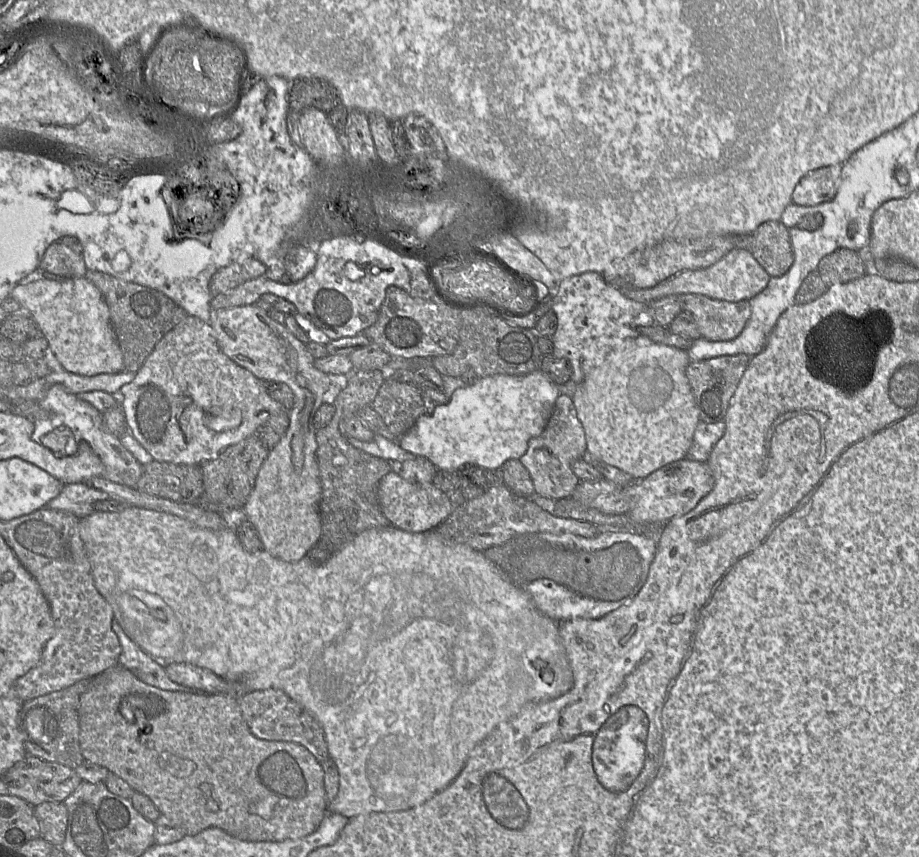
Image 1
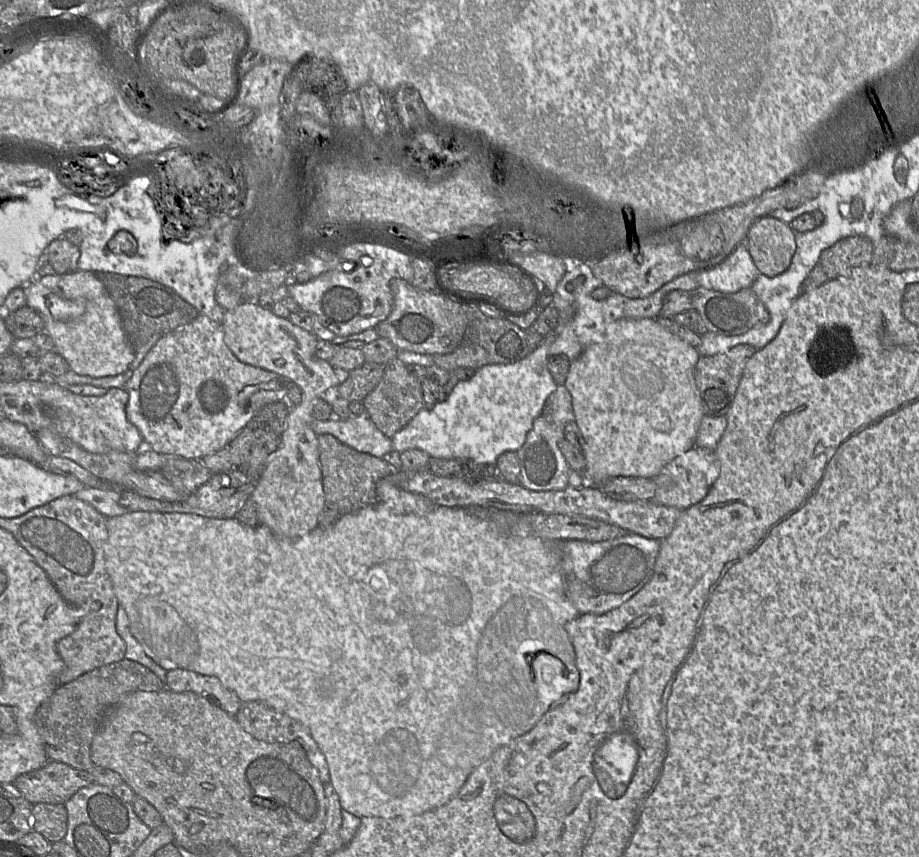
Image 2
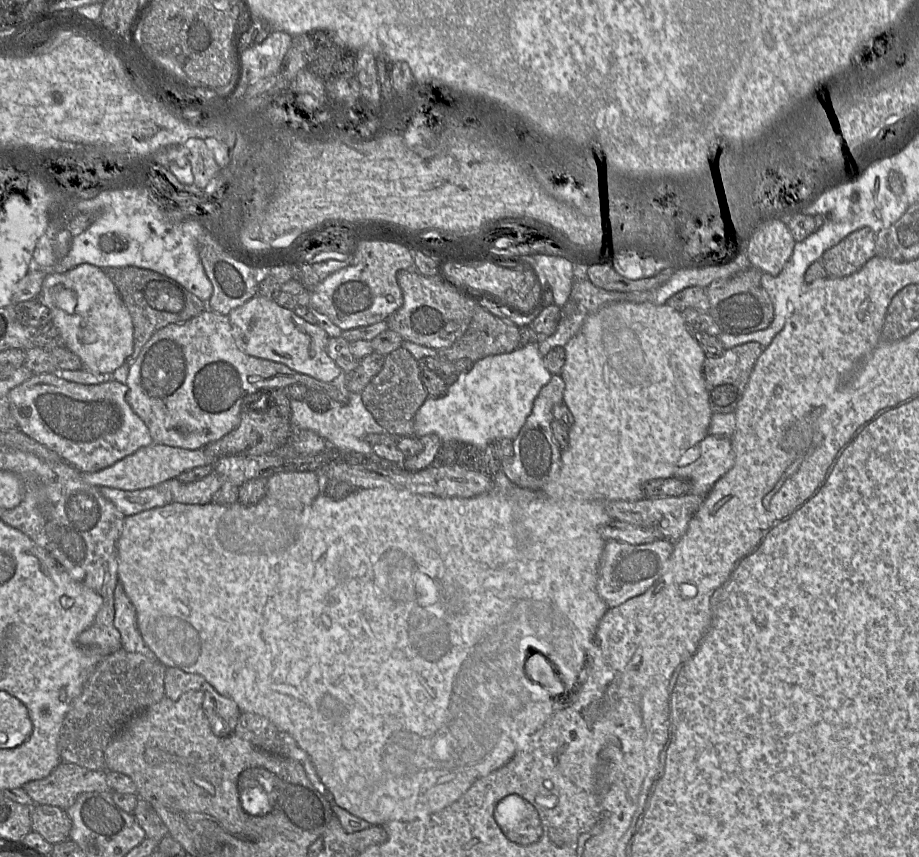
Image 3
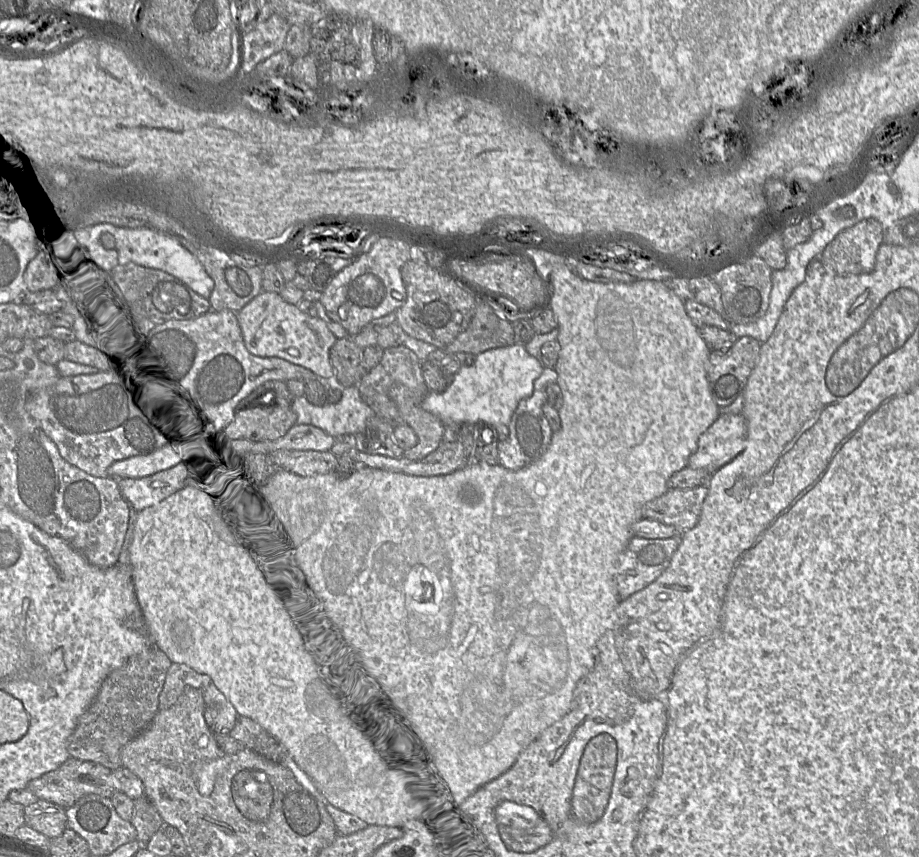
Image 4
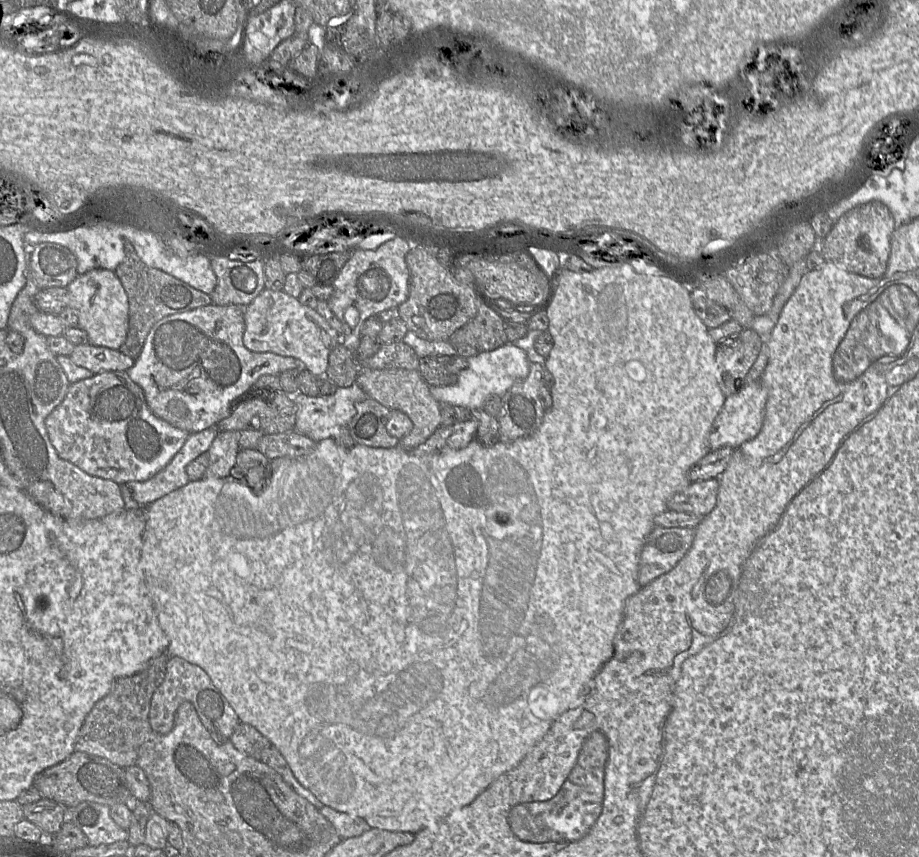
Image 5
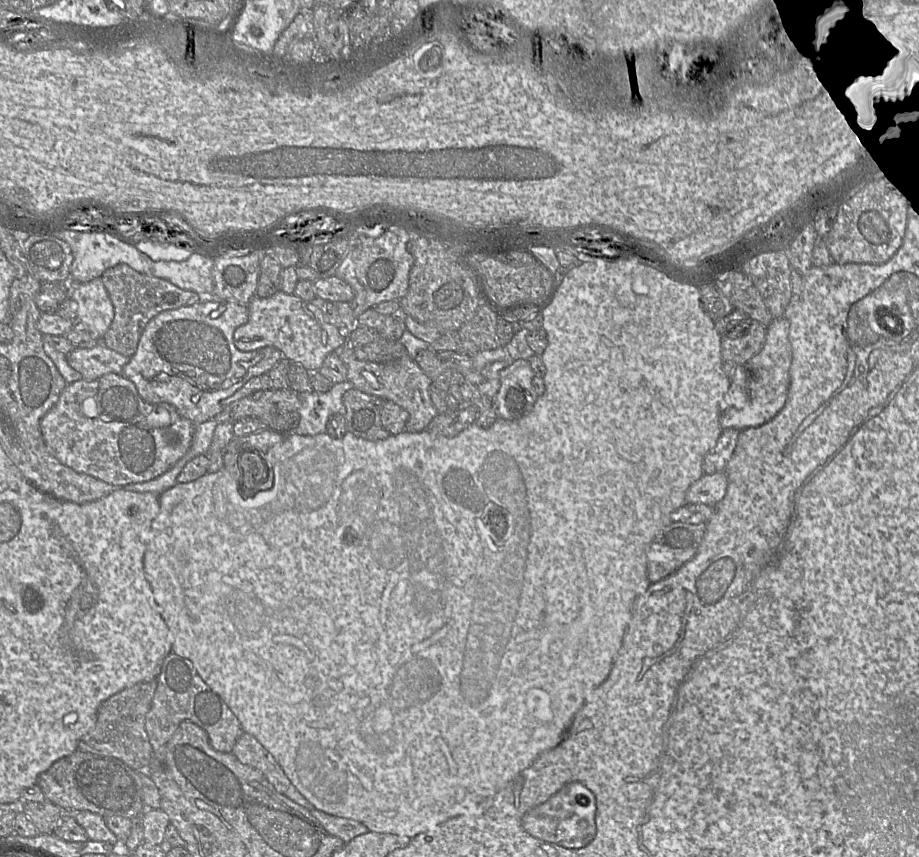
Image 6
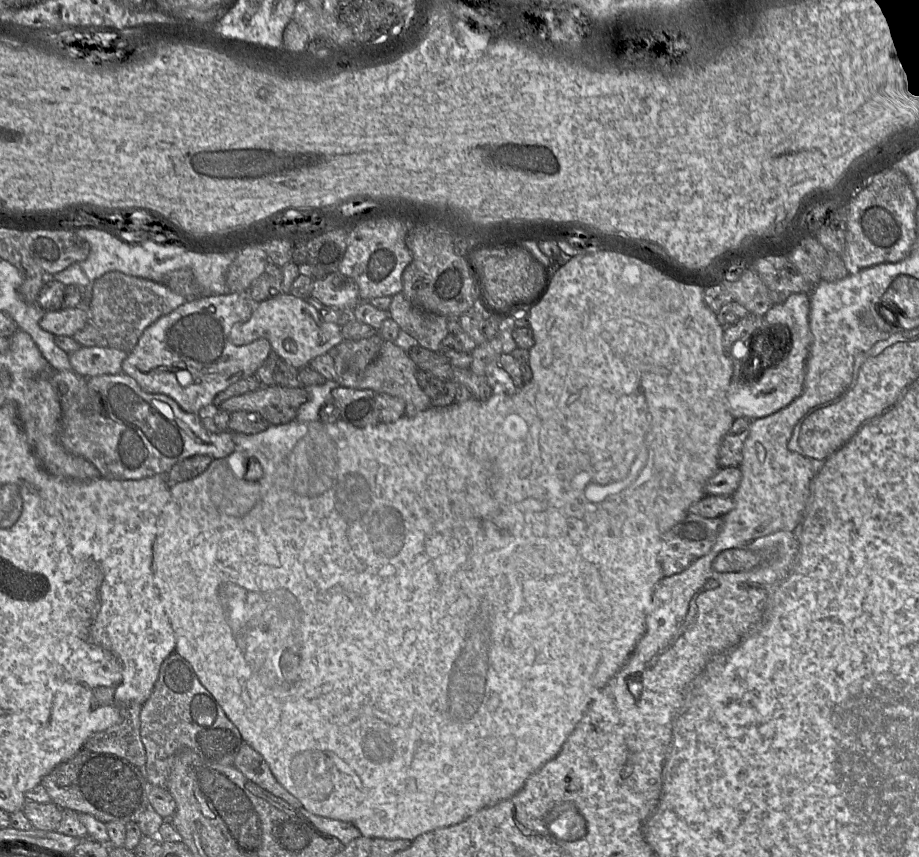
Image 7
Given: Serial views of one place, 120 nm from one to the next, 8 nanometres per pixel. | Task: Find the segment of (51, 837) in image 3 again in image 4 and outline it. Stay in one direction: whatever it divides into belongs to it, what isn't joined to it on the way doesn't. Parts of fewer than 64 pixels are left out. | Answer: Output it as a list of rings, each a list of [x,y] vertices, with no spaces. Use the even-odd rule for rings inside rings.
[[[43,799],[24,806],[24,818],[25,825],[49,839],[60,836],[67,828],[66,808]]]

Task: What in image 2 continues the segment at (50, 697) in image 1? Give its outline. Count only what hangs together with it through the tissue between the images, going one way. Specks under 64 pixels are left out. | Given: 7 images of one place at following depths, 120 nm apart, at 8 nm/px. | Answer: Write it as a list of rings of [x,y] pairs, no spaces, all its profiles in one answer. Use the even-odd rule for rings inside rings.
[[[126,658],[59,685],[52,696],[38,707],[35,715],[35,723],[41,733],[49,761],[89,770],[94,766],[90,754],[91,743],[104,712],[131,693],[158,692],[164,688],[165,684],[150,669]]]

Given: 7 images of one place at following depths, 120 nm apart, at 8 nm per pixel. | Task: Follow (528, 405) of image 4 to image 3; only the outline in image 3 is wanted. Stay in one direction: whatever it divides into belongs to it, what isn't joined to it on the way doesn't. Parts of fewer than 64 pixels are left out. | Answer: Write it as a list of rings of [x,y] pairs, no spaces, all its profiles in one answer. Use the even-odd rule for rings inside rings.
[[[552,375],[551,380],[537,395],[532,411],[519,434],[512,440],[513,456],[501,460],[503,472],[514,485],[524,489],[539,490],[558,476],[561,469],[562,449],[554,440],[551,423],[554,420],[552,410],[555,405],[563,402],[564,390],[565,382],[561,375]]]

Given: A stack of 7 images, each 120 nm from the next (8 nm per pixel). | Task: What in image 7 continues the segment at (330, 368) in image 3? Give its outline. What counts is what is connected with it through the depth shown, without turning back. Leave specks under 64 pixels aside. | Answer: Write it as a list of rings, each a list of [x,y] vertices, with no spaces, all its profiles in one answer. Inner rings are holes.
[[[280,293],[255,304],[250,319],[233,325],[229,334],[229,339],[235,346],[247,345],[260,338],[267,339],[272,351],[298,370],[308,366],[315,357],[328,353],[344,340],[341,327],[325,321],[306,300],[290,293]]]

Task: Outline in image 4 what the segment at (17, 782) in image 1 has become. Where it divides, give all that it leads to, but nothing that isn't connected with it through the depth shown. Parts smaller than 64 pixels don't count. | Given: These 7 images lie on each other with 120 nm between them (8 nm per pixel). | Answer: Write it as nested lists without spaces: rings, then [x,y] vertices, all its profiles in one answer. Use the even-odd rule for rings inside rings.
[[[69,757],[57,769],[47,772],[28,783],[27,788],[38,798],[69,808],[80,798],[95,794],[111,798],[117,791],[113,772],[99,763]]]

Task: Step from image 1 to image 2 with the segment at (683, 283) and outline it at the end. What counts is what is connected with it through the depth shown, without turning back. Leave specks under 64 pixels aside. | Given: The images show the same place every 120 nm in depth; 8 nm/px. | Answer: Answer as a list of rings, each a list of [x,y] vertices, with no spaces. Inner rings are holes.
[[[741,243],[719,264],[698,271],[697,280],[703,288],[735,293],[752,287],[759,274],[745,243]]]

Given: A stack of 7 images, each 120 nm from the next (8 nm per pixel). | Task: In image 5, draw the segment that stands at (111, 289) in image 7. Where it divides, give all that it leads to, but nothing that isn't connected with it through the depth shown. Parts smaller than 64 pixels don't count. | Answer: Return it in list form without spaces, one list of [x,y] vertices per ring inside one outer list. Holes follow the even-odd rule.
[[[125,241],[125,260],[114,270],[120,280],[129,304],[127,337],[119,352],[135,360],[145,343],[153,325],[166,316],[187,312],[212,303],[211,297],[185,282],[144,264],[136,254],[131,243]]]

